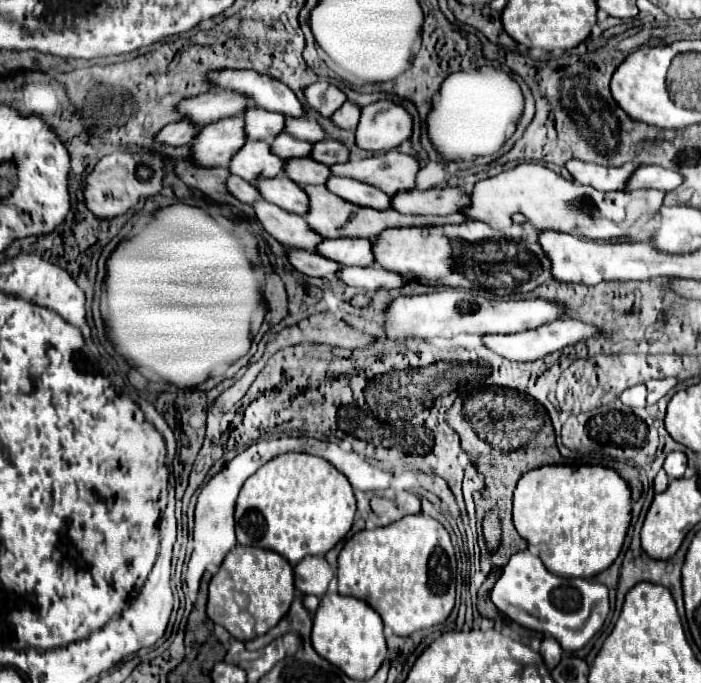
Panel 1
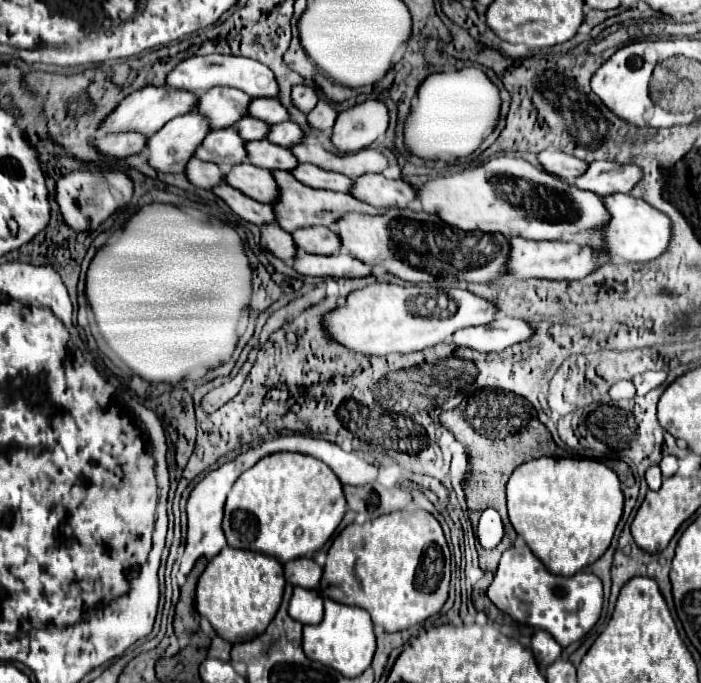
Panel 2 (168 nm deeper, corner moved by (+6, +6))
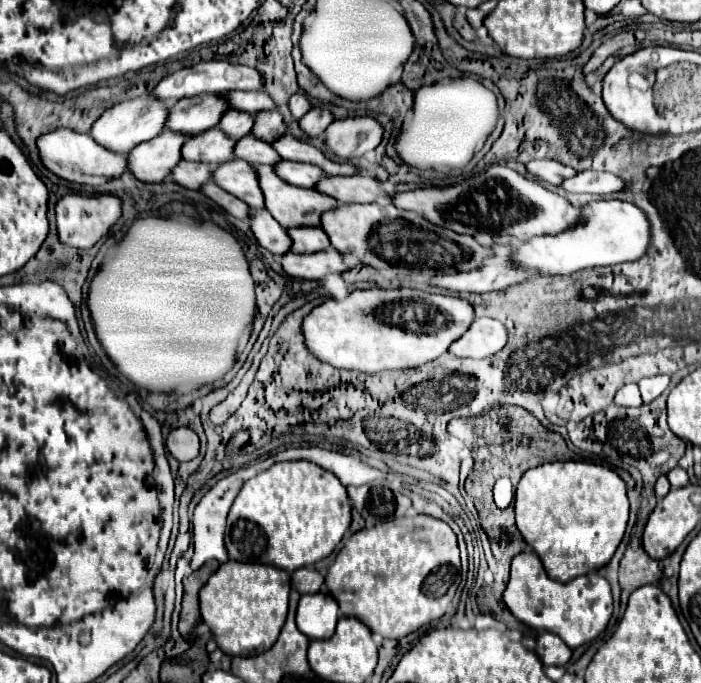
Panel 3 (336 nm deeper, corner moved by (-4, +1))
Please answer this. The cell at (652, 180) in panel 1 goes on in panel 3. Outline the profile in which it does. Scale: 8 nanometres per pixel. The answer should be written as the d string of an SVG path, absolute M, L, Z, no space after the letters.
M582 171L582 173L576 173L572 179L566 179L560 187L568 193L592 193L592 195L606 197L606 195L622 191L624 181L612 173Z

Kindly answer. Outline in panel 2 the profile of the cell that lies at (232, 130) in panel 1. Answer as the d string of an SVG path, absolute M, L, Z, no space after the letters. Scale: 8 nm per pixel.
M188 112L170 120L148 140L148 162L160 172L180 174L186 170L194 150L210 132L210 122L202 114Z

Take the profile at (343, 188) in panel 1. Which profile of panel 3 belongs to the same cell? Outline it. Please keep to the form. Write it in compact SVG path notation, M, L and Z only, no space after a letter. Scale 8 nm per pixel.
M284 159L272 167L274 167L276 175L280 175L280 179L284 179L286 183L294 183L296 187L314 187L316 181L324 175L324 171L320 171L320 167L314 167L308 163L284 161Z

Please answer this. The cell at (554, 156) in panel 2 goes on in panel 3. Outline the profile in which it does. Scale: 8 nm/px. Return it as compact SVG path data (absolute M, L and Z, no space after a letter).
M540 159L540 161L530 161L526 163L526 169L528 173L536 175L538 179L550 183L550 185L560 185L564 179L576 175L576 171L572 167L566 167L558 161L552 161L552 159Z

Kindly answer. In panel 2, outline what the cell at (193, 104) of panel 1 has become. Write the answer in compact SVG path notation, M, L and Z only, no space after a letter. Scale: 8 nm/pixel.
M144 86L138 92L130 94L128 98L124 98L120 102L120 106L106 118L106 122L102 124L102 132L128 132L128 130L136 130L142 134L154 134L158 132L166 122L170 122L176 116L188 114L194 110L194 102L198 102L196 96L192 96L186 90L170 90L166 86Z

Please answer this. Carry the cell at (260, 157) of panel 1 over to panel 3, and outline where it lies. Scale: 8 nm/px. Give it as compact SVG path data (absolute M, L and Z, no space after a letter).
M214 127L212 131L202 131L200 135L192 135L186 139L182 147L182 159L200 161L210 167L216 167L234 157L234 139L226 137L224 131Z

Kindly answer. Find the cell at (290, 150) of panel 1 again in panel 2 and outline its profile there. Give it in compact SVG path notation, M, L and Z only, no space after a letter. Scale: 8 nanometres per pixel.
M244 116L238 124L236 124L240 136L244 140L266 140L266 130L270 130L270 126L266 122L258 122L258 118L250 118Z

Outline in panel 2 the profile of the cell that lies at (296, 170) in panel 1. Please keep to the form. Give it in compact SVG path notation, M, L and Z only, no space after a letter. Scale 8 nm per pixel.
M268 140L248 142L246 150L248 150L248 156L250 156L250 162L254 166L260 166L260 168L292 172L294 166L298 166L298 160L294 158L294 154L290 154L288 148L276 146L272 142L268 142Z

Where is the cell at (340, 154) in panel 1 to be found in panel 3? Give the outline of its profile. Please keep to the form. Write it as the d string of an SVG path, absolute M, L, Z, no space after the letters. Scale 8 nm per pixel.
M256 111L256 115L252 117L254 117L252 135L266 143L272 143L274 139L286 133L286 125L278 111Z

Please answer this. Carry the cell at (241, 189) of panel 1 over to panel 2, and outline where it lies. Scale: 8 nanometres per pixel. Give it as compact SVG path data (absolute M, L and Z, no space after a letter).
M192 158L190 164L188 164L188 168L186 168L186 176L188 176L188 180L194 186L212 190L214 186L218 186L218 184L224 182L226 174L218 166L214 166L212 162L202 162L198 158Z

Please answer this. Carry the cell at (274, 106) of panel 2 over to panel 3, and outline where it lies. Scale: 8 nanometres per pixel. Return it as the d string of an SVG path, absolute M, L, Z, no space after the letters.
M230 91L230 93L218 93L218 95L224 95L224 99L228 99L228 105L238 111L256 113L260 109L276 109L270 95L262 91Z

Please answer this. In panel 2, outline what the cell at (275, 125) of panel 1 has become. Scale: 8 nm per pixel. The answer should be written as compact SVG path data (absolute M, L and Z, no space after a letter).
M212 88L200 96L198 112L210 120L212 130L222 130L226 126L234 126L234 122L246 114L246 106L250 106L250 102L252 98L242 94L242 90Z

